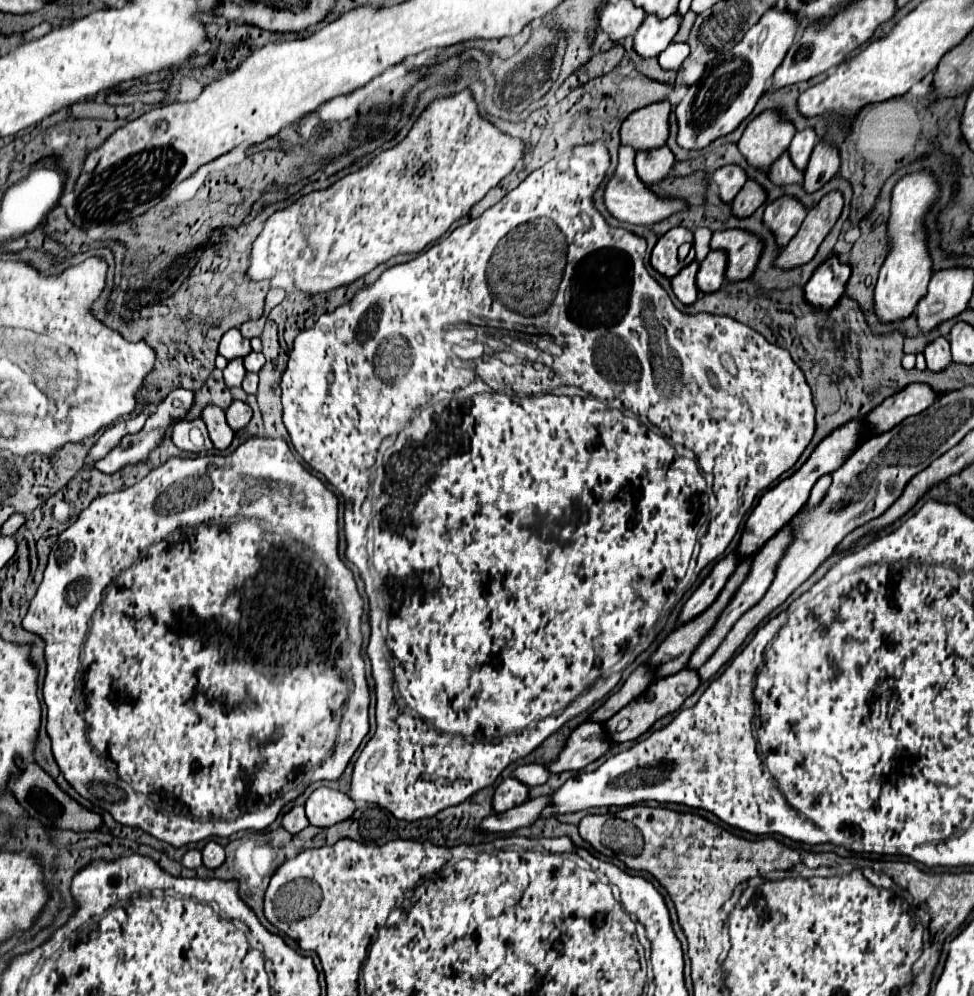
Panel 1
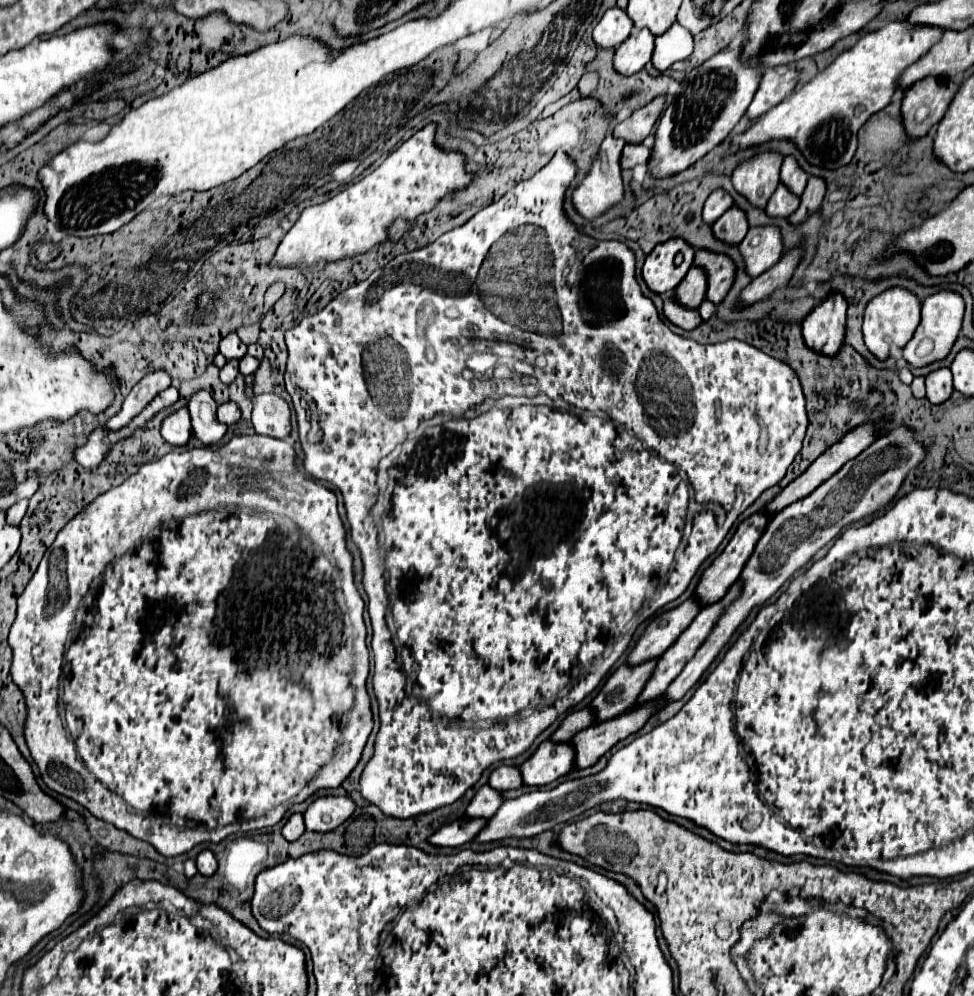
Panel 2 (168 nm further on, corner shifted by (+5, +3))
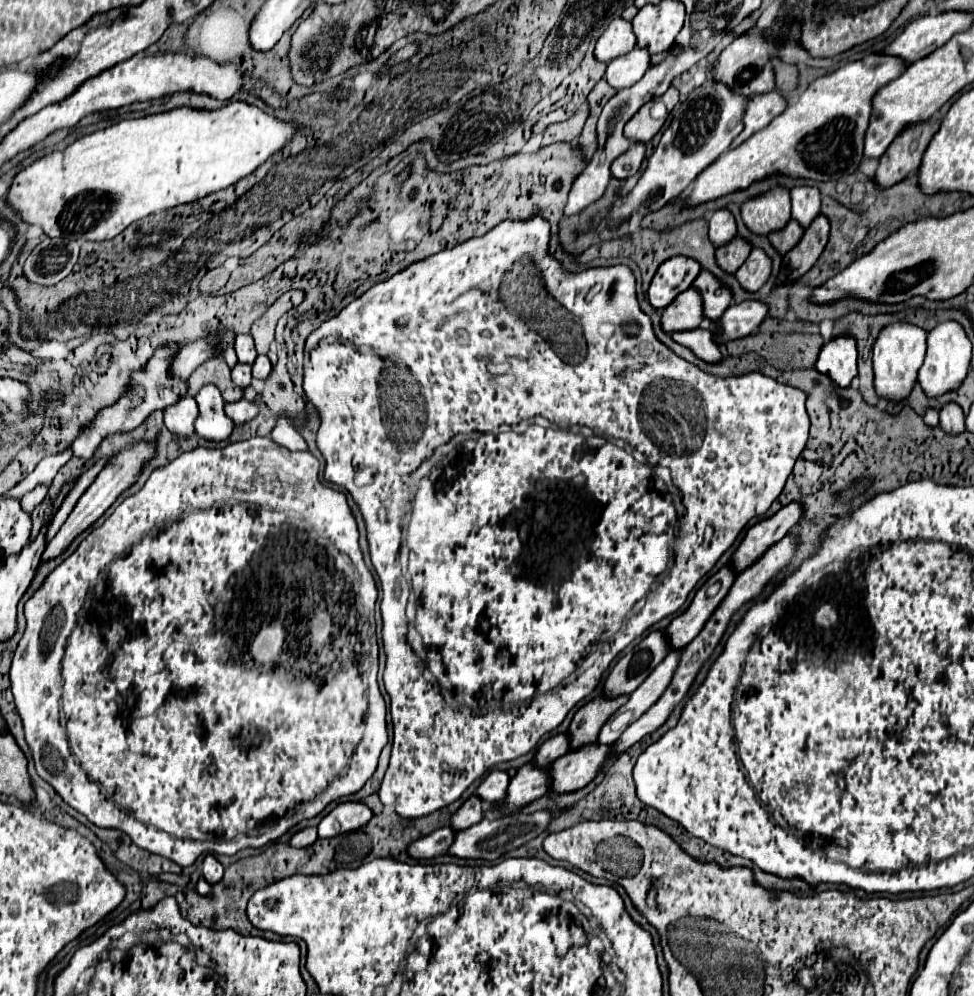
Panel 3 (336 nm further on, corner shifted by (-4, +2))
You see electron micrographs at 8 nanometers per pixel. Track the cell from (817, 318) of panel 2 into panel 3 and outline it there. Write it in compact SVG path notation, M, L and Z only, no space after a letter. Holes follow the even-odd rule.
M837 337L825 343L815 369L825 373L837 387L849 387L857 377L857 347L853 337Z

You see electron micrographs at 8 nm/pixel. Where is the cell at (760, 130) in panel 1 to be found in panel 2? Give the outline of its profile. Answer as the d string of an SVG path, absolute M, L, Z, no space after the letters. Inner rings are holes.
M760 152L736 166L732 172L734 188L754 206L764 208L780 180L782 156L778 152Z

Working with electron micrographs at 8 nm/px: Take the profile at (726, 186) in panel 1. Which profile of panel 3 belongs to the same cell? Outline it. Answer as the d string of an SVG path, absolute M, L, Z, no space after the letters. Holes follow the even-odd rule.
M727 209L715 211L709 221L709 241L713 243L713 247L719 249L721 245L727 245L729 241L733 241L735 235L737 235L737 227L731 211Z

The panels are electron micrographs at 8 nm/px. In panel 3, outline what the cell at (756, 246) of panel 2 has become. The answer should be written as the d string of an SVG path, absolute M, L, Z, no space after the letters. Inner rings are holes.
M753 249L747 261L741 265L741 269L735 273L739 285L749 293L759 291L769 279L769 275L771 275L771 259L765 255L763 249Z

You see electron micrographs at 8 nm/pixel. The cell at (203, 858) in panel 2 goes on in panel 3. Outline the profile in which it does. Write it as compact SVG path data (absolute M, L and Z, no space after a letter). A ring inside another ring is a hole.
M207 855L203 861L203 879L215 885L217 881L221 881L221 877L223 877L223 865L213 855Z

